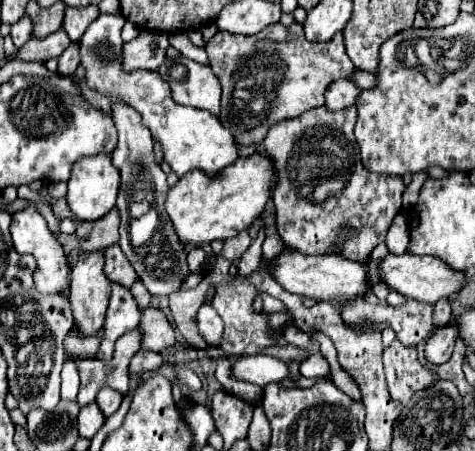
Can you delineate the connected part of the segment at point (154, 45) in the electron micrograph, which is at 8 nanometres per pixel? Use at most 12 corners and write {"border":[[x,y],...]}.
{"border":[[143,31],[123,43],[121,67],[157,71],[167,33]]}

